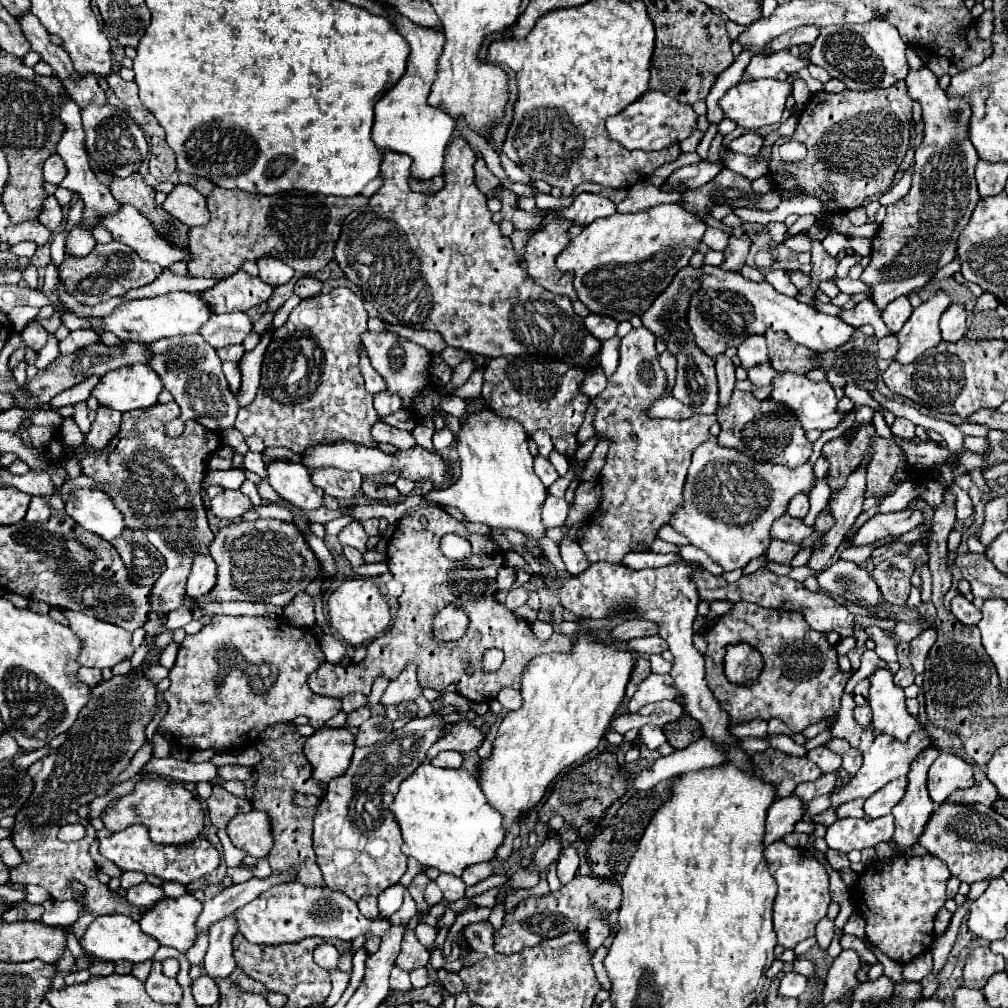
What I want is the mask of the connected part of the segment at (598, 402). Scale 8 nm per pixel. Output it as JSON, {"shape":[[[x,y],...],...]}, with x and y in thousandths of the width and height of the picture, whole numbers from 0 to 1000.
{"shape":[[[635,323],[627,325],[615,339],[615,361],[613,367],[607,371],[603,377],[601,387],[587,395],[587,401],[593,405],[593,411],[589,415],[591,429],[599,435],[603,433],[607,437],[607,444],[603,446],[601,460],[597,464],[595,480],[597,480],[597,498],[587,510],[587,520],[589,524],[583,524],[579,530],[575,542],[579,550],[583,552],[585,558],[605,558],[605,560],[615,560],[617,554],[625,548],[627,540],[639,538],[645,540],[651,534],[651,528],[657,520],[663,518],[667,508],[673,504],[677,498],[677,482],[681,476],[681,468],[685,462],[687,448],[704,435],[702,425],[711,417],[709,411],[695,413],[695,415],[685,415],[685,417],[643,417],[643,401],[647,395],[655,393],[661,387],[661,375],[659,367],[653,361],[653,349],[649,345],[649,331]]]}

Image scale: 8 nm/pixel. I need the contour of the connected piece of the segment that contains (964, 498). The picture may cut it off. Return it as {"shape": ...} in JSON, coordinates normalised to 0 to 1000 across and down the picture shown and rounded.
{"shape":[[[942,480],[940,482],[942,486],[944,486],[944,492],[946,492],[946,496],[948,496],[948,512],[950,512],[950,516],[958,516],[958,514],[962,514],[964,510],[966,510],[966,502],[964,502],[964,496],[962,496],[962,492],[960,492],[960,488],[958,486],[954,486],[950,480]]]}

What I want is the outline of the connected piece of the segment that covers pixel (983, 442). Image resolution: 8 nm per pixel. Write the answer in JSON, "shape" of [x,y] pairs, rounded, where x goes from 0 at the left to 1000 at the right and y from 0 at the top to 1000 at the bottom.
{"shape":[[[956,433],[956,443],[966,449],[978,453],[981,438],[978,434]]]}

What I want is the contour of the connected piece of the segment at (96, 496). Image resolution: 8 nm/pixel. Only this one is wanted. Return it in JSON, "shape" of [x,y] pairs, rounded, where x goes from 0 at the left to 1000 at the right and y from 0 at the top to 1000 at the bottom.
{"shape":[[[77,486],[65,496],[65,510],[81,524],[97,530],[105,538],[113,538],[121,532],[123,512],[103,488]]]}

